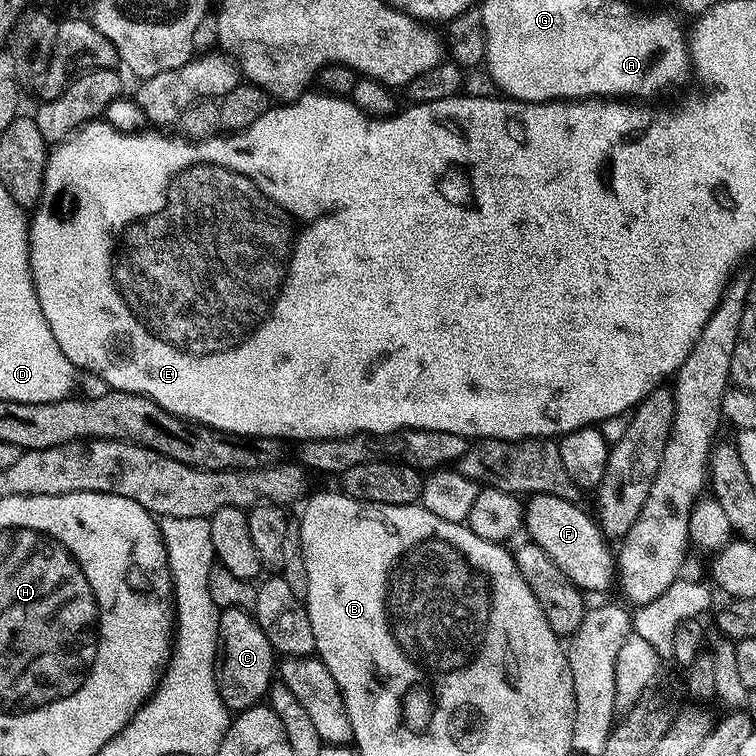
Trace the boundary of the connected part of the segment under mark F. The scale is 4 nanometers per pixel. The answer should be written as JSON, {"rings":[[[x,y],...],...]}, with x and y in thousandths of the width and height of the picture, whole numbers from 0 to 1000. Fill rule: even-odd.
{"rings":[[[728,653],[702,657],[693,675],[692,697],[698,698],[702,718],[717,722],[730,742],[774,784],[799,783],[817,762],[812,730],[804,726],[806,716],[794,702],[792,692],[767,673],[766,665],[745,661]]]}

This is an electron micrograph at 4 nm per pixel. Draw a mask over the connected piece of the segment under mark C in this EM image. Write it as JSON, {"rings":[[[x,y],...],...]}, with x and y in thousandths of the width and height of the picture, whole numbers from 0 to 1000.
{"rings":[[[320,804],[295,806],[288,839],[291,844],[286,869],[286,906],[303,943],[316,944],[353,922],[354,911],[362,903],[368,868],[332,808]]]}

